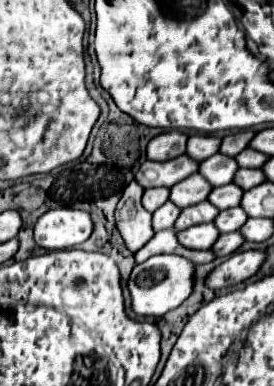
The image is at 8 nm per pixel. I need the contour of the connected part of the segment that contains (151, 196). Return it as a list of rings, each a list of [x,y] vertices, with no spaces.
[[[150,188],[150,190],[144,190],[142,206],[148,212],[154,212],[168,200],[168,194],[170,194],[170,188]]]

